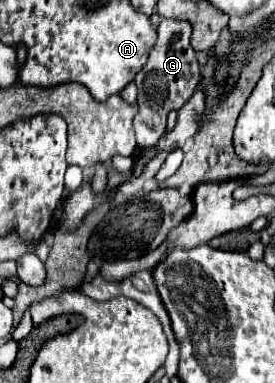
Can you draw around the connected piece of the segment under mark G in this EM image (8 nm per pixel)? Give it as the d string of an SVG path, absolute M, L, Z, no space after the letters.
M164 19L158 25L158 41L152 49L152 55L148 57L148 63L138 71L134 83L138 87L138 115L134 117L134 131L136 141L140 149L156 145L156 139L166 129L166 115L172 109L180 109L196 89L200 81L200 63L196 57L196 51L190 47L190 35L192 27L188 21L180 19Z

